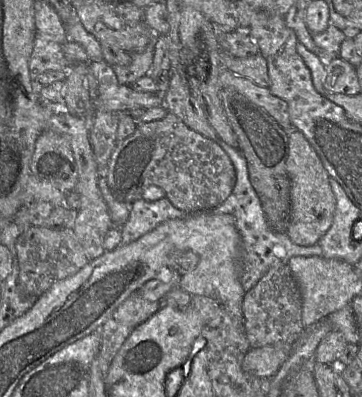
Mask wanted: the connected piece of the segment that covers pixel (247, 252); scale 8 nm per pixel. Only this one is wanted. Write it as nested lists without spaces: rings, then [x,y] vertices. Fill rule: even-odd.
[[[220,140],[218,145],[229,156],[235,171],[236,183],[230,196],[211,211],[220,214],[231,214],[235,218],[236,228],[240,234],[239,277],[245,291],[251,289],[261,277],[272,267],[288,265],[293,256],[323,256],[318,244],[300,246],[293,243],[286,233],[274,231],[268,224],[261,201],[250,183],[247,162],[239,149],[233,148]]]

